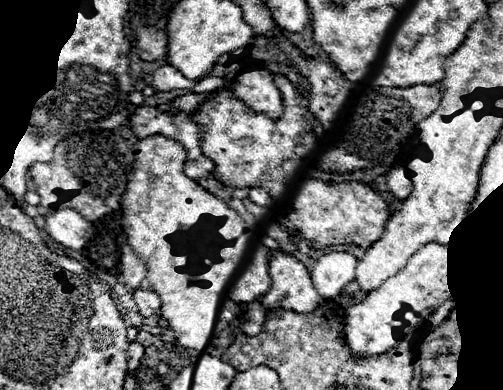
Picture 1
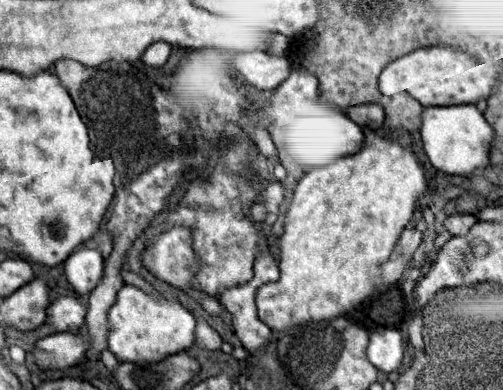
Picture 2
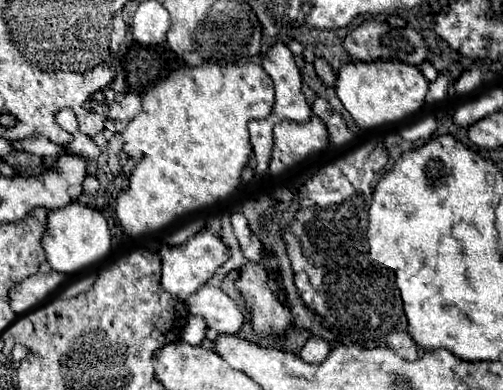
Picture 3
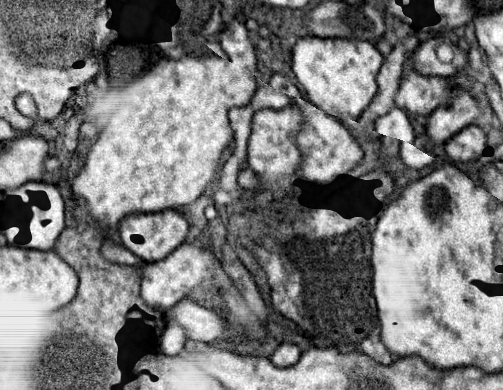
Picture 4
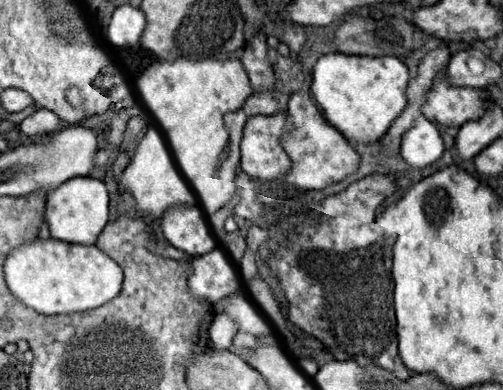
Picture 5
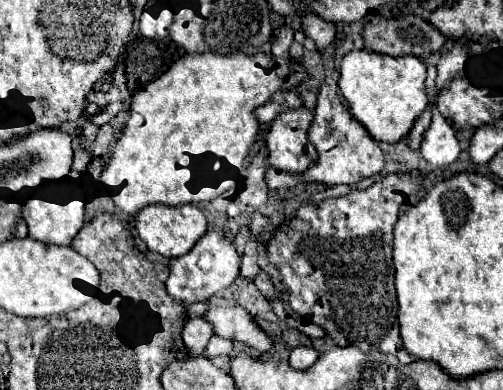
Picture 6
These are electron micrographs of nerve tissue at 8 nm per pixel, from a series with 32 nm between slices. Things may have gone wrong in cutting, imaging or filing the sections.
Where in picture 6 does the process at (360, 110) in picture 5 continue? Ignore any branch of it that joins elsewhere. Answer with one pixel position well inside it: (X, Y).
(385, 94)

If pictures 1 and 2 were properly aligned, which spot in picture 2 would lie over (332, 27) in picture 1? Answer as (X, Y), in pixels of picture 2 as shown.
(77, 224)

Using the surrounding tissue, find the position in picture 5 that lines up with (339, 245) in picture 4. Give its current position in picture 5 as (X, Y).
(360, 258)

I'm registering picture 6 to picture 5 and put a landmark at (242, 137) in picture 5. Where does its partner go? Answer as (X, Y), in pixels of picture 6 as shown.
(270, 131)

